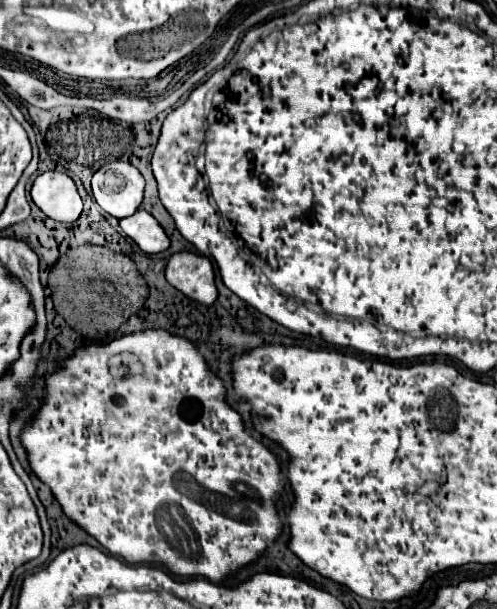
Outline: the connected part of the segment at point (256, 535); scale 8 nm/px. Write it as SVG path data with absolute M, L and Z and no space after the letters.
M163 329L137 331L131 335L123 335L107 345L89 345L77 349L75 355L69 357L65 363L61 363L61 367L47 379L45 401L37 417L21 433L21 443L27 449L31 469L45 485L51 487L65 515L69 515L69 519L73 519L79 527L83 527L89 535L93 535L111 555L121 557L129 563L161 561L175 575L183 575L183 577L197 575L219 583L227 575L233 575L239 567L255 561L267 549L267 545L271 545L281 533L281 519L275 509L275 499L283 493L283 483L281 483L283 471L275 455L245 431L241 415L225 403L223 383L215 373L207 369L207 363L203 355L197 351L197 347L183 337L165 333Z

